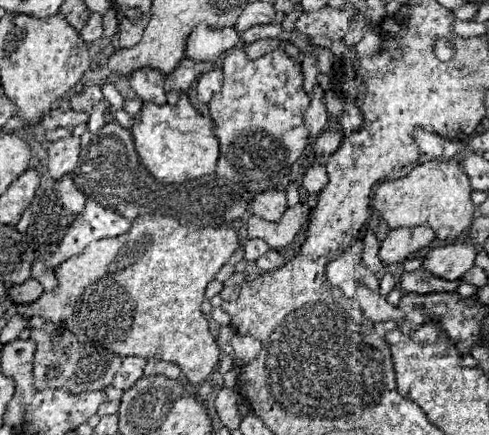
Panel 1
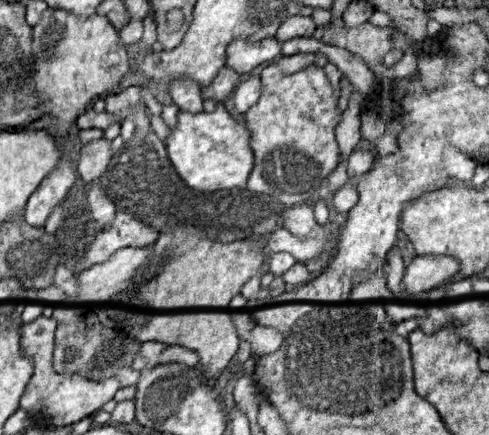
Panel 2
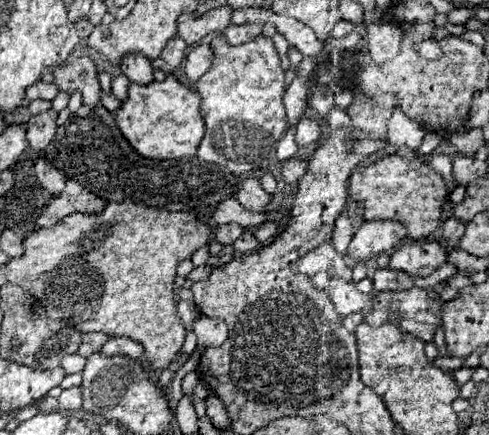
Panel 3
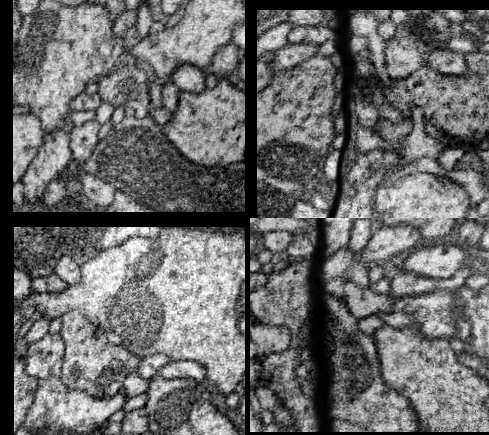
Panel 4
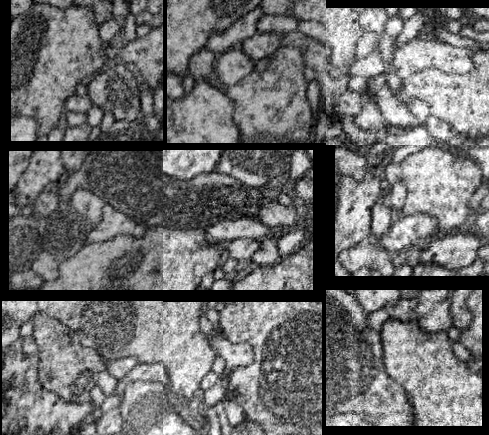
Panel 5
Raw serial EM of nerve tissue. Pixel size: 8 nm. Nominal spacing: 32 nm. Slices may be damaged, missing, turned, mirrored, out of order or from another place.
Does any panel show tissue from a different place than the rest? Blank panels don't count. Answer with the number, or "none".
none

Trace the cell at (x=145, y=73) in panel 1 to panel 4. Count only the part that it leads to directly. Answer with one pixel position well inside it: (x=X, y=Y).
(x=190, y=80)

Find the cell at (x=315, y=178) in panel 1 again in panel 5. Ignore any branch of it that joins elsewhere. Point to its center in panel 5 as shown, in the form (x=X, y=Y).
(x=306, y=191)

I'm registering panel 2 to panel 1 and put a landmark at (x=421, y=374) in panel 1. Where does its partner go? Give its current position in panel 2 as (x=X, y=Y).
(x=440, y=376)

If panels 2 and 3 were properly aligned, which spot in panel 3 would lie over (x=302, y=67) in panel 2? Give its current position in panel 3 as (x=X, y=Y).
(x=251, y=37)

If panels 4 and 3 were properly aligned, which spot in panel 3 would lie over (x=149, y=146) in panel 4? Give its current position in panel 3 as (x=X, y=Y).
(x=102, y=137)

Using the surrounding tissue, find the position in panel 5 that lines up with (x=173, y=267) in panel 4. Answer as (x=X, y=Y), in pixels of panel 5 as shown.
(x=156, y=264)

